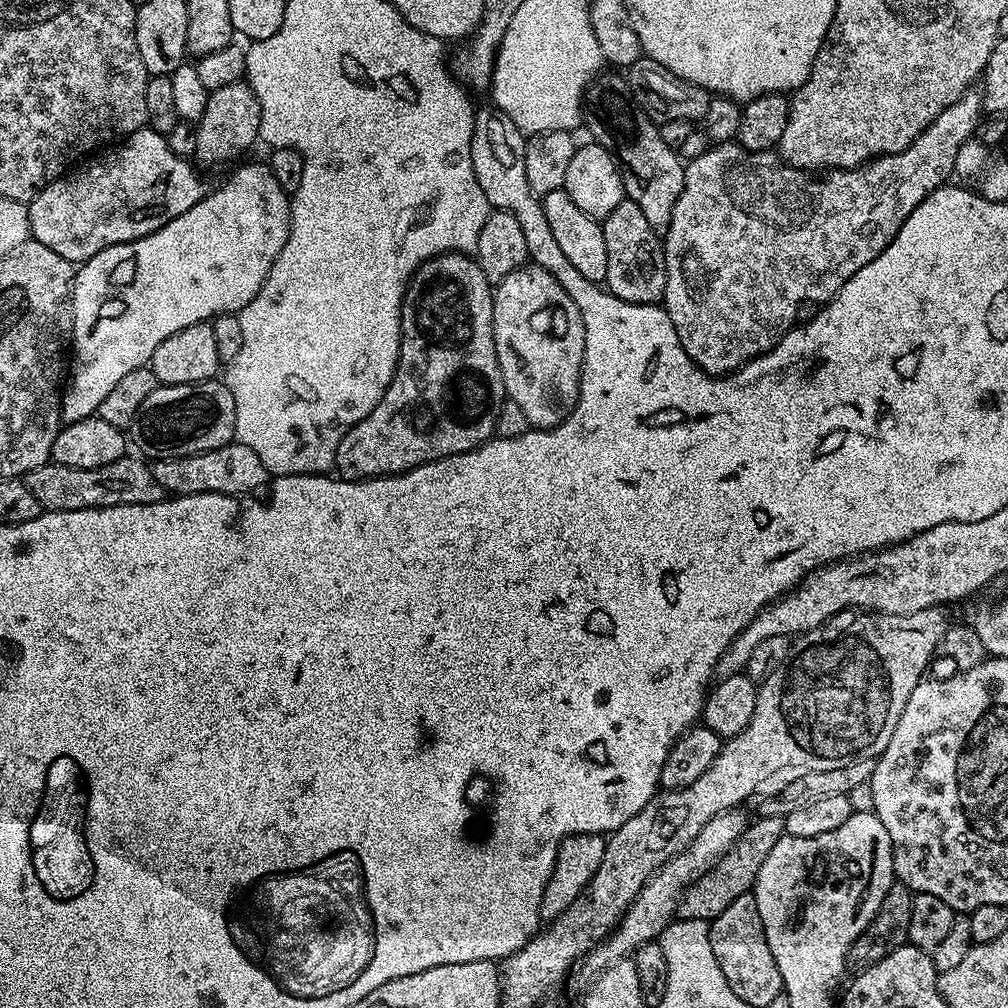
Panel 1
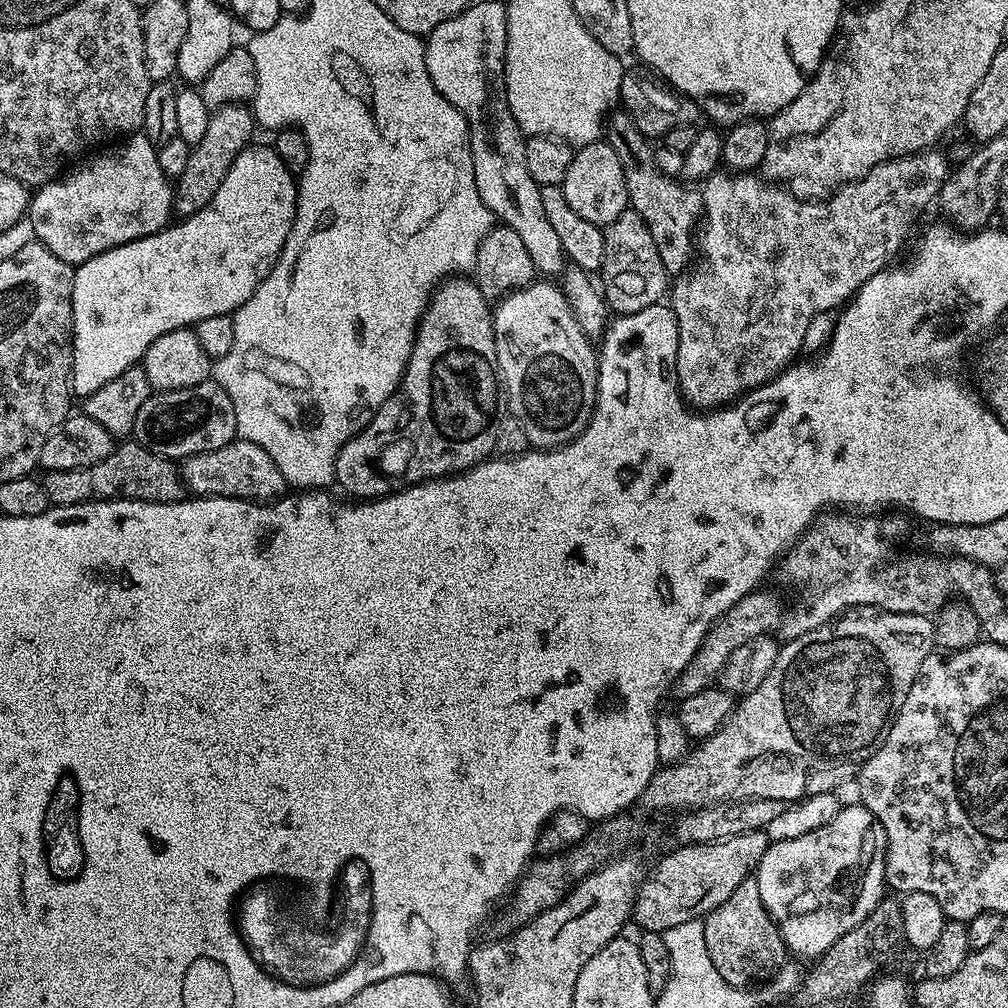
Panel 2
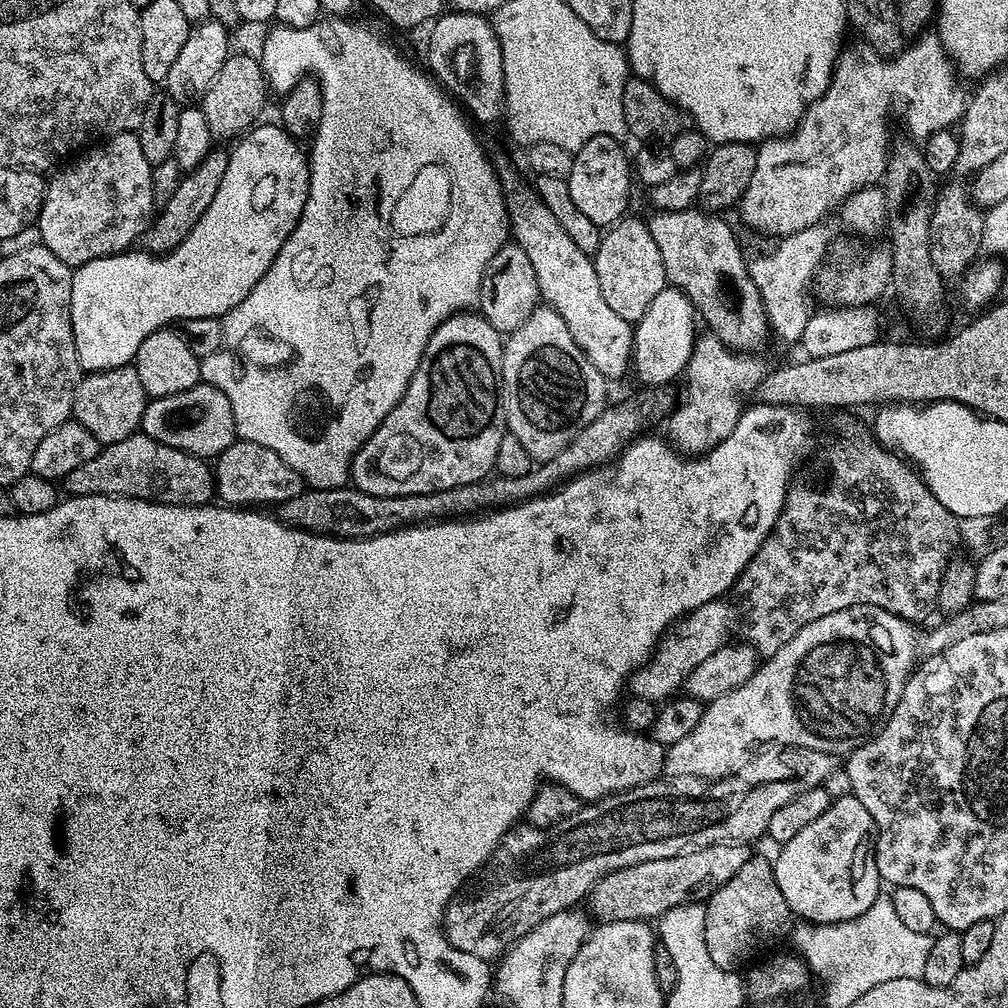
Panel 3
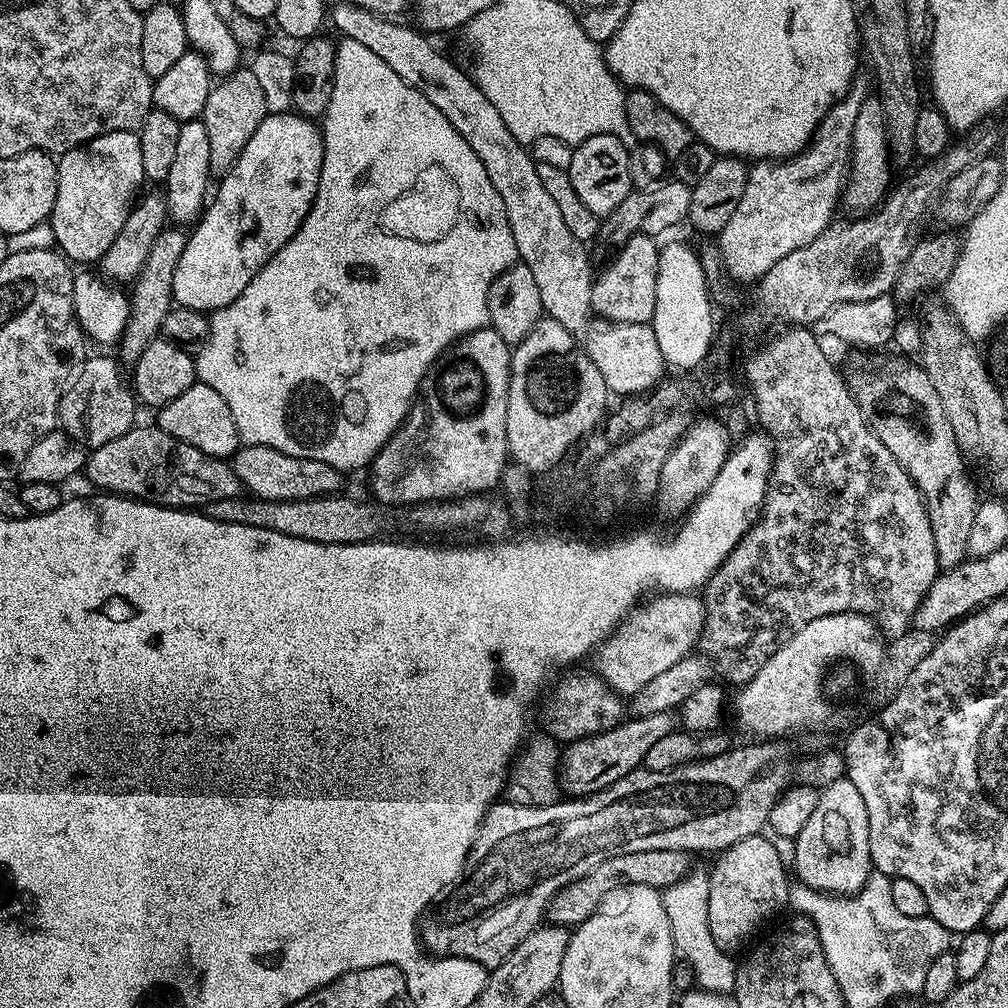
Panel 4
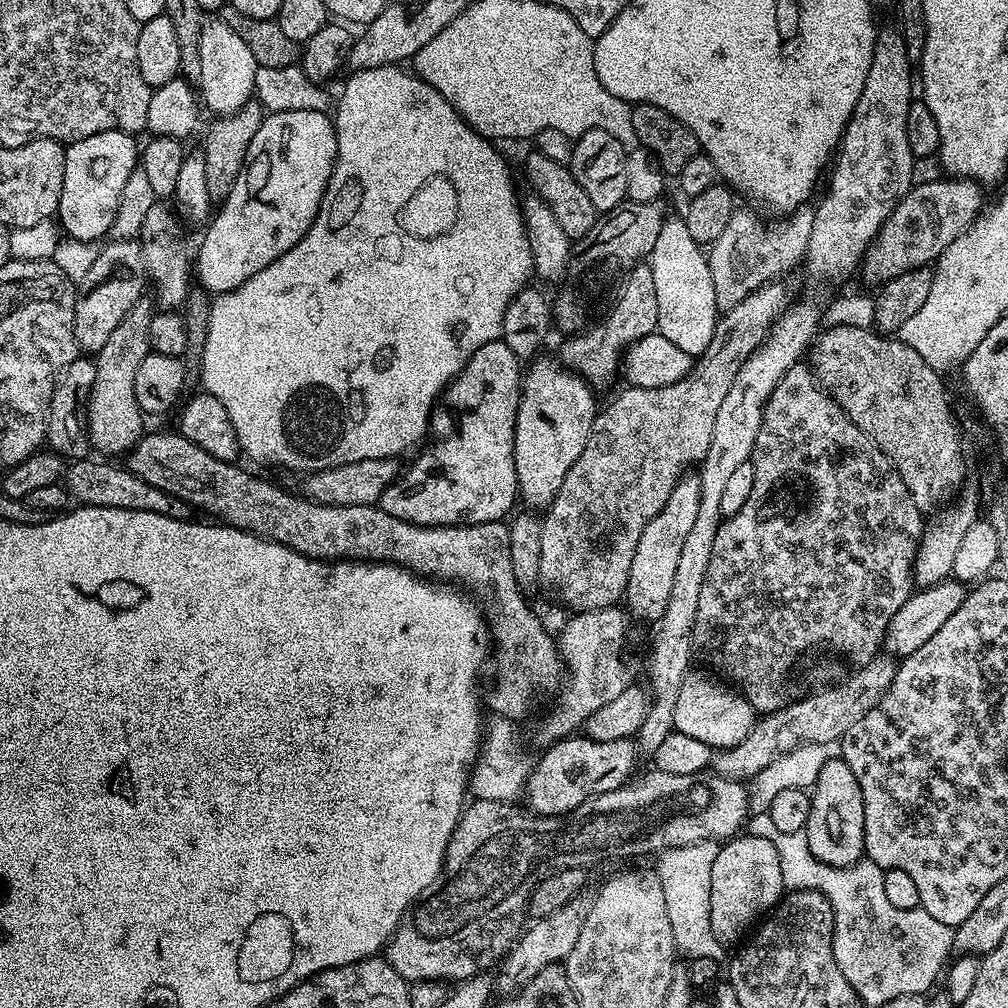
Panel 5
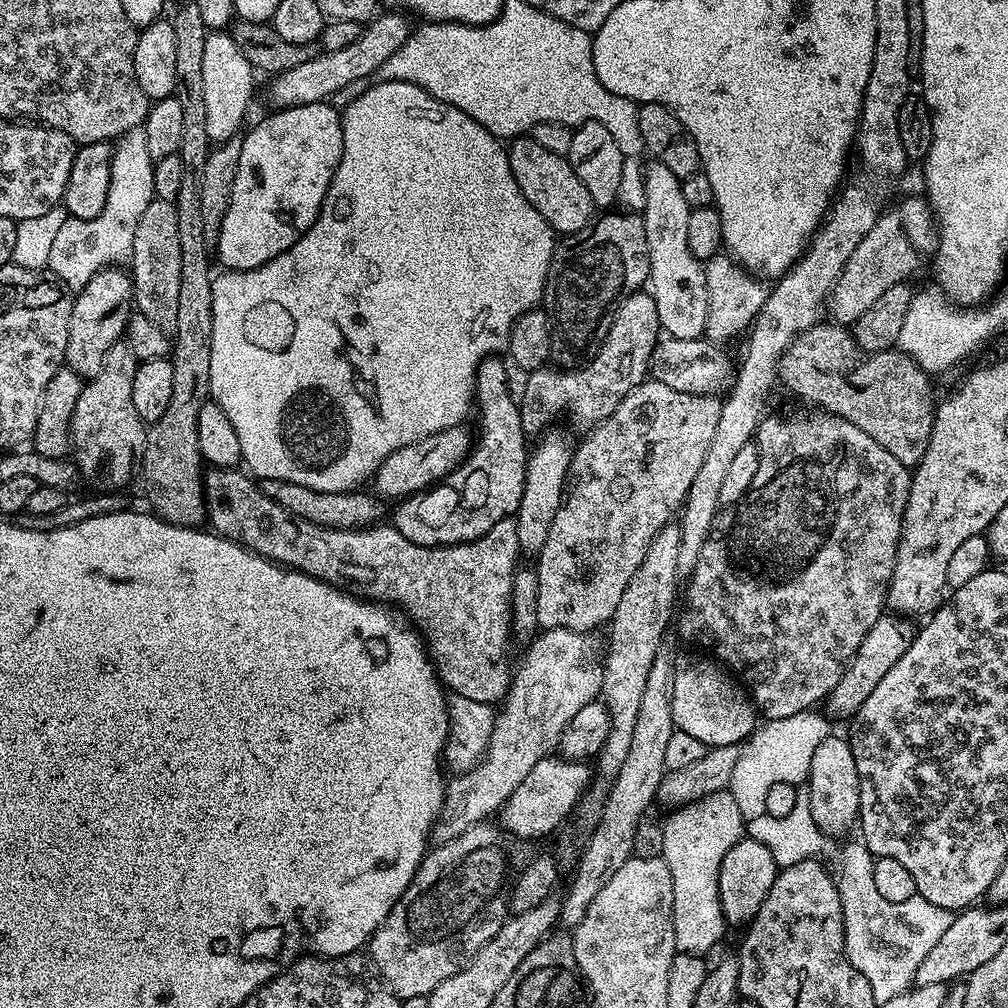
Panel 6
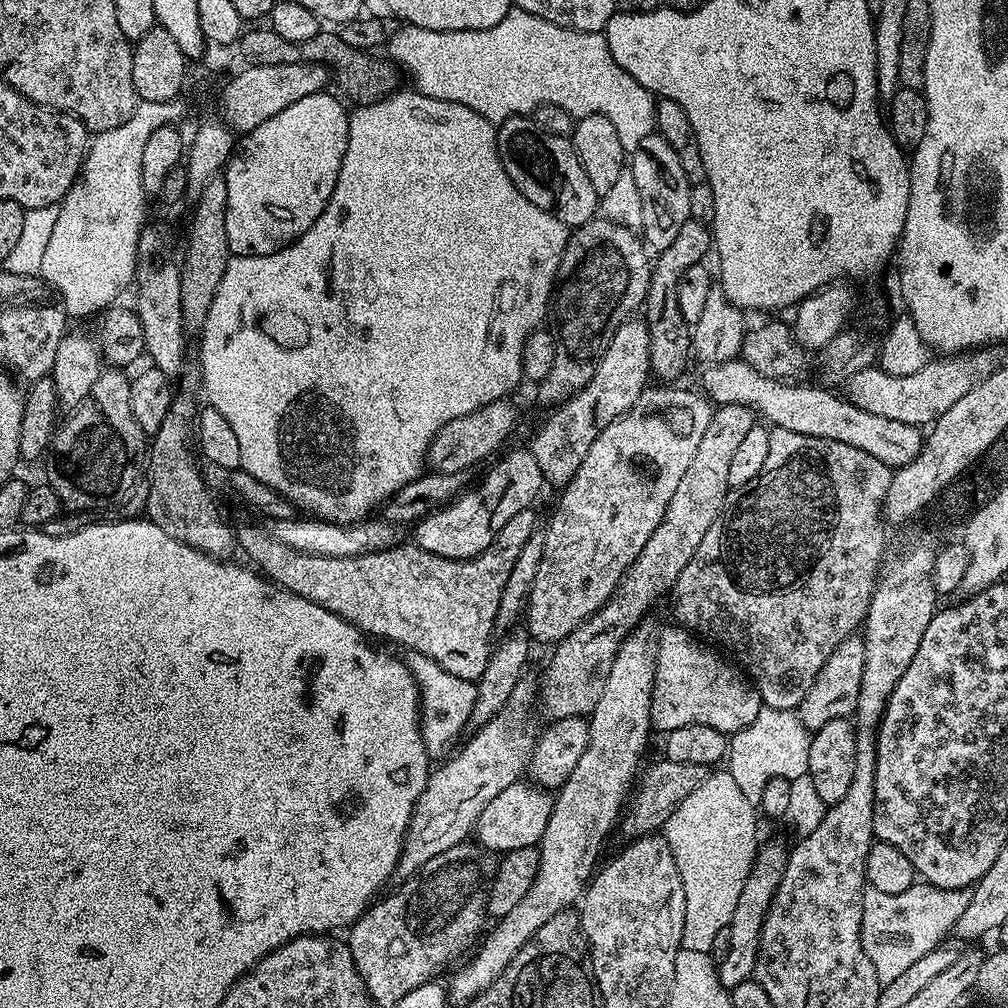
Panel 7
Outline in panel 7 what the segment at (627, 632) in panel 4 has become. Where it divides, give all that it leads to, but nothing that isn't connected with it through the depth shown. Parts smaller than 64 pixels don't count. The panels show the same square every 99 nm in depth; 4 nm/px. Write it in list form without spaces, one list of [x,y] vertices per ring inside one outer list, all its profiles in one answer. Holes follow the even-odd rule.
[[[521,678],[506,706],[502,706],[490,722],[481,725],[468,741],[463,741],[464,749],[429,771],[424,792],[418,798],[404,835],[400,860],[396,863],[397,877],[413,876],[419,868],[426,866],[426,862],[430,862],[430,858],[438,858],[438,854],[450,850],[450,846],[465,843],[473,835],[478,814],[486,810],[486,802],[525,775],[534,743],[530,712],[537,700],[537,685],[533,681],[531,684],[528,678]]]

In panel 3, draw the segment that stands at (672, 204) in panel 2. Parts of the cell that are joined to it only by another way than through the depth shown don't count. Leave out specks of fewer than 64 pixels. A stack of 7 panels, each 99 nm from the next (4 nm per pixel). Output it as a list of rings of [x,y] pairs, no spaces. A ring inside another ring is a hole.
[[[693,206],[691,208],[682,208],[680,210],[674,210],[673,212],[665,212],[663,210],[656,210],[651,213],[652,217],[647,217],[646,223],[650,234],[654,238],[654,243],[658,245],[658,250],[662,253],[662,266],[664,267],[664,279],[671,287],[679,288],[681,292],[688,295],[688,301],[694,305],[695,311],[702,319],[708,323],[707,331],[711,335],[717,336],[727,348],[731,348],[733,352],[750,352],[755,353],[760,350],[760,347],[767,342],[768,336],[770,337],[770,325],[768,323],[768,315],[764,309],[764,304],[760,301],[760,286],[752,281],[751,274],[748,273],[748,263],[746,261],[746,255],[740,250],[739,244],[736,242],[735,236],[732,234],[731,228],[725,218],[720,214],[713,214],[707,210],[701,210],[699,207]]]

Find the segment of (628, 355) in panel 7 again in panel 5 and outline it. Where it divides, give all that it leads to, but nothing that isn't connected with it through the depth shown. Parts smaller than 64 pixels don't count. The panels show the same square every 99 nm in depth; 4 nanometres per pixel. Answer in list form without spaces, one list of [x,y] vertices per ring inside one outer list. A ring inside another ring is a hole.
[[[640,262],[624,277],[618,288],[618,295],[611,301],[606,315],[583,332],[569,335],[565,339],[568,341],[558,351],[558,359],[563,367],[576,372],[593,389],[608,388],[612,379],[621,371],[622,357],[628,348],[657,329],[658,294],[654,294],[652,265]]]

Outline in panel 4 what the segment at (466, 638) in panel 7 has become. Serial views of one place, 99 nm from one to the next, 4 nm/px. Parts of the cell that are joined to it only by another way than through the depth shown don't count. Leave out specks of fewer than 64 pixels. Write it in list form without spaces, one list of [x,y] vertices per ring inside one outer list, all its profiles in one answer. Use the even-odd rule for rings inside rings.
[[[134,426],[126,434],[122,434],[122,438],[113,438],[106,442],[106,446],[98,446],[87,453],[83,475],[88,476],[94,487],[100,488],[96,490],[165,506],[200,506],[210,500],[241,495],[240,480],[227,459],[202,454],[202,450],[194,450],[194,446],[166,434],[166,430],[158,426],[140,427]],[[565,671],[551,685],[550,691],[539,705],[540,720],[544,723],[543,731],[557,742],[581,740],[593,736],[595,732],[616,728],[626,719],[625,697],[614,691],[600,676],[596,675],[595,671],[576,671]]]

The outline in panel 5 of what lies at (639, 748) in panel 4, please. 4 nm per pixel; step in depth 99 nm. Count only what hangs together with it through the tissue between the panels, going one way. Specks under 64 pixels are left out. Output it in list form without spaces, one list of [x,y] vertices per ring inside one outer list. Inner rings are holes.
[[[573,734],[549,744],[533,763],[526,785],[527,807],[537,816],[561,816],[590,797],[618,790],[637,771],[635,739],[598,742],[587,734]]]

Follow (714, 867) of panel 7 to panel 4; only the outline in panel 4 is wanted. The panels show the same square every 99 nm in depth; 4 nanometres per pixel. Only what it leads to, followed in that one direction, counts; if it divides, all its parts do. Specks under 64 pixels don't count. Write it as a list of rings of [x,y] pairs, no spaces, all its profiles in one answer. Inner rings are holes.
[[[689,871],[678,882],[663,889],[666,918],[670,918],[670,934],[674,934],[676,951],[690,962],[696,975],[696,984],[706,992],[731,993],[736,987],[737,961],[714,943],[710,935],[710,886],[708,872]]]

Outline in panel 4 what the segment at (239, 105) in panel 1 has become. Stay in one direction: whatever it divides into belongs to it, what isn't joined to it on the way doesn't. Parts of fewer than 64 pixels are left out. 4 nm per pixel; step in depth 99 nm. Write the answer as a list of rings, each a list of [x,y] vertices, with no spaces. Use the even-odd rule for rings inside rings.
[[[168,226],[158,234],[158,238],[154,238],[154,246],[150,246],[150,254],[131,285],[128,321],[118,341],[118,359],[121,365],[131,366],[138,362],[138,358],[142,358],[142,350],[146,350],[146,346],[150,346],[150,342],[157,339],[158,333],[164,327],[166,314],[174,307],[174,270],[188,241],[188,236],[179,231],[183,232],[179,227]]]

